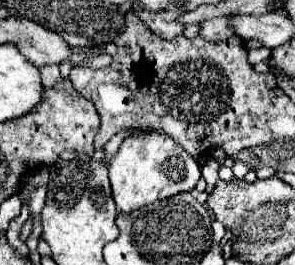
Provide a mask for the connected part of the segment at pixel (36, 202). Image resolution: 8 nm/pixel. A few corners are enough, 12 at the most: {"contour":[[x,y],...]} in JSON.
{"contour":[[38,186],[30,194],[32,216],[40,214],[46,198],[46,186]]}

